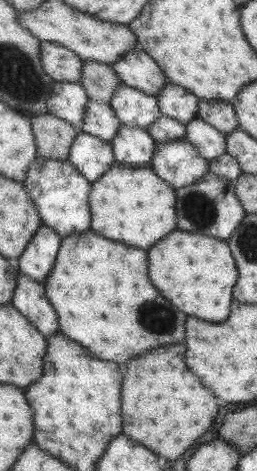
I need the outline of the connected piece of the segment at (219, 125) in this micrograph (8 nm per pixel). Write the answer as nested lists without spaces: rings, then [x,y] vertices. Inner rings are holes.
[[[200,99],[198,118],[208,121],[225,135],[239,128],[239,120],[233,105],[225,101]]]

